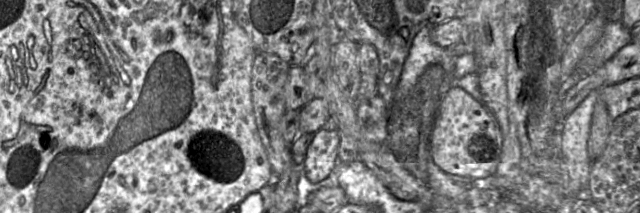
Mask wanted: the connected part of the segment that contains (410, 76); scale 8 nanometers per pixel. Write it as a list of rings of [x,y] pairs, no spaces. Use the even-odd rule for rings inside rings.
[[[424,26],[414,37],[395,90],[396,102],[405,100],[429,66],[440,64],[447,74],[454,72],[457,56],[451,55],[446,47],[441,47],[431,40],[430,31],[433,26]]]

